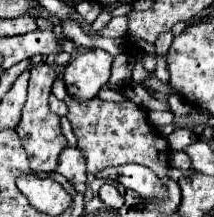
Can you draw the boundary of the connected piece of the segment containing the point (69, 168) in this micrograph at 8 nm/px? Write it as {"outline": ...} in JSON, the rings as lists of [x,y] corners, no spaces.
{"outline":[[[66,147],[60,155],[60,163],[58,163],[56,171],[60,175],[64,175],[78,193],[86,191],[84,189],[86,187],[86,159],[80,149]]]}

